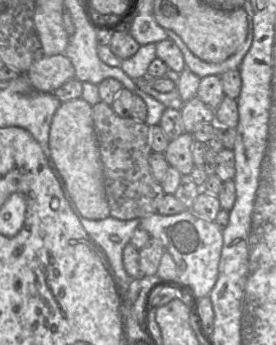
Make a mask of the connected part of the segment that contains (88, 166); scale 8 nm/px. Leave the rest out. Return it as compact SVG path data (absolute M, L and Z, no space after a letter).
M81 97L61 103L52 118L49 148L51 158L82 216L100 220L109 217L110 213L92 112L92 105Z

